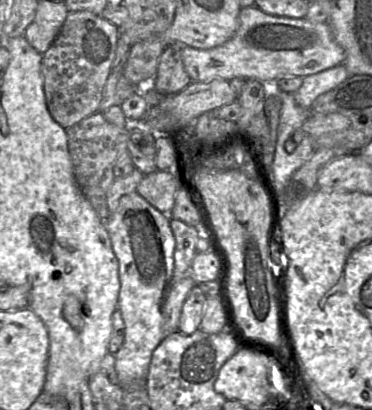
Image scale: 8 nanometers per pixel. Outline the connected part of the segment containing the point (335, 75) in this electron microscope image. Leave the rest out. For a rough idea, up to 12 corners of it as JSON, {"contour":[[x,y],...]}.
{"contour":[[343,64],[305,76],[293,93],[308,110],[349,76]]}

